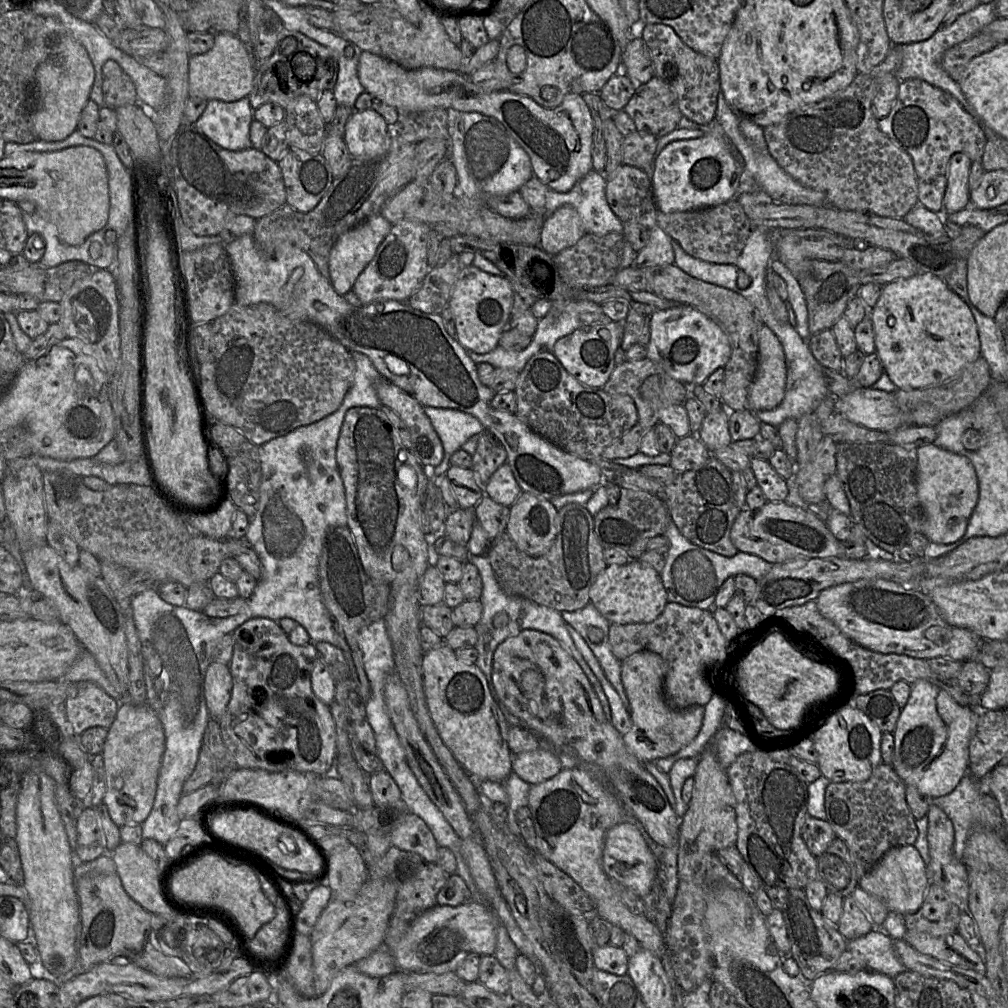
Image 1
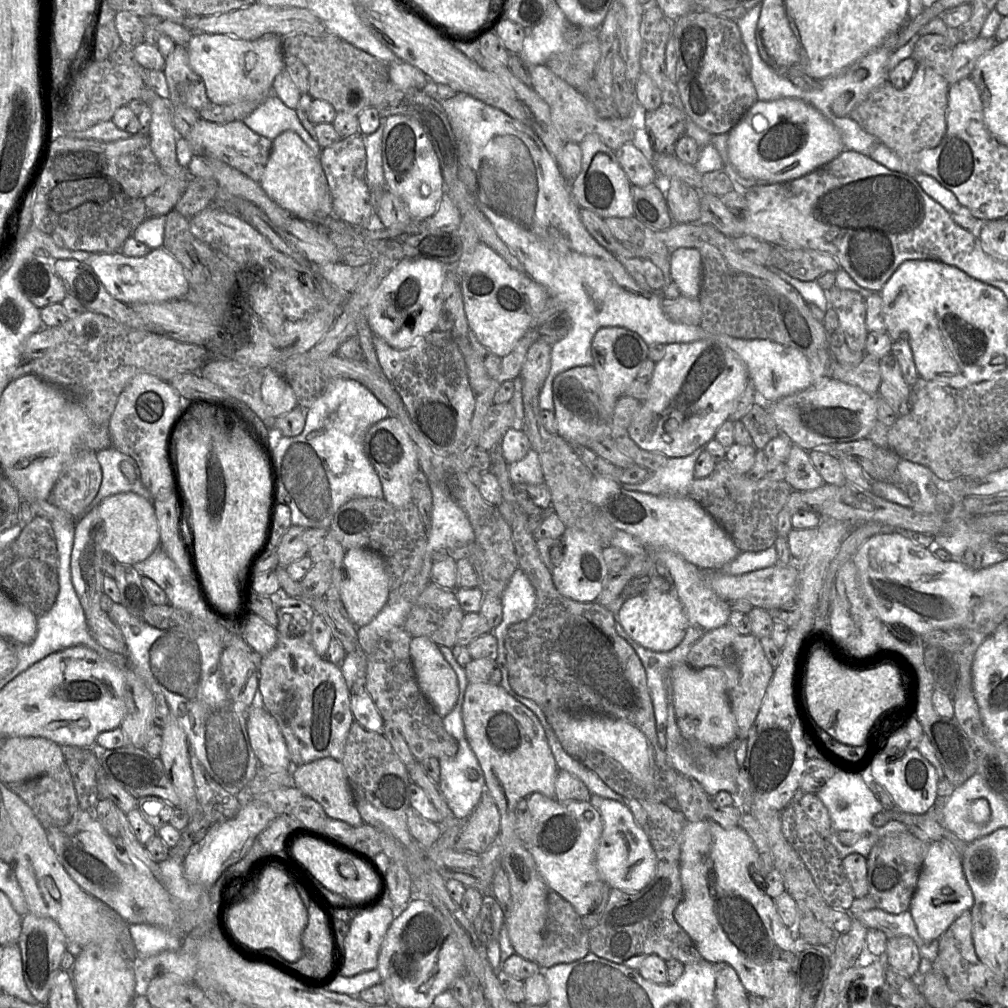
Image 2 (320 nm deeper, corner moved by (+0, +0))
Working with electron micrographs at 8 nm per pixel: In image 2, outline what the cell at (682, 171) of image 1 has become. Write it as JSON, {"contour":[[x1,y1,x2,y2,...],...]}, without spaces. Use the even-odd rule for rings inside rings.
{"contour":[[801,99,756,101,727,133,729,165,743,178,758,183,782,183,802,177,830,162,844,150,835,126]]}

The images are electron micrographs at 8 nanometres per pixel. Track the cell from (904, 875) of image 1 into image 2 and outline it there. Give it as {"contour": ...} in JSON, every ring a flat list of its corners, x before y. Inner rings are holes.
{"contour":[[930,842,908,909,919,935,927,942,936,941,959,915,970,911,973,902,973,894,964,875,961,855,947,843]]}

